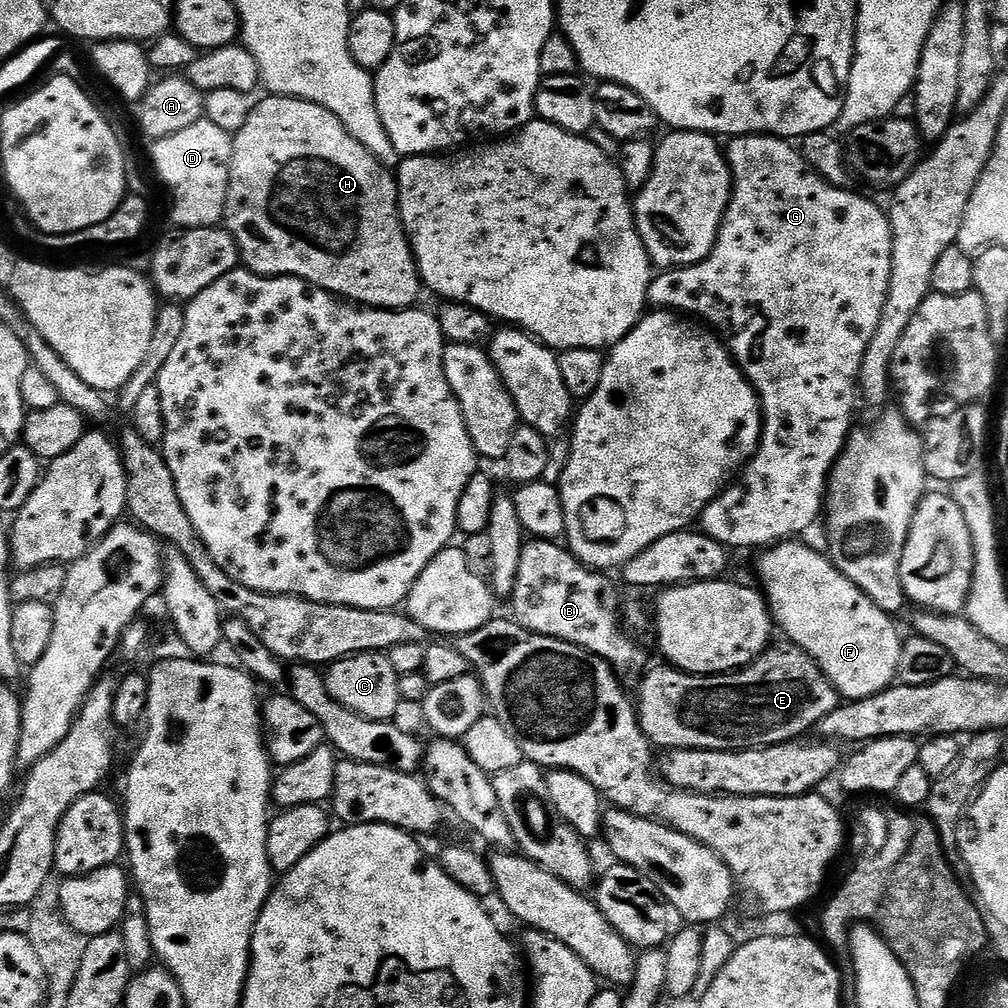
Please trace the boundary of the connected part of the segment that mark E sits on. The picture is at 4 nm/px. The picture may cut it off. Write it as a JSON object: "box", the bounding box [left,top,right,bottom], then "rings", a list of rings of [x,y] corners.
{"box":[634,642,842,752],"rings":[[[791,642],[783,643],[773,643],[753,664],[719,676],[692,676],[671,666],[649,667],[638,685],[640,697],[634,700],[644,737],[657,749],[664,748],[660,750],[697,748],[741,752],[743,748],[786,744],[803,737],[800,735],[811,728],[813,731],[826,714],[840,707],[842,697],[826,674],[822,674],[822,670],[801,648]]]}

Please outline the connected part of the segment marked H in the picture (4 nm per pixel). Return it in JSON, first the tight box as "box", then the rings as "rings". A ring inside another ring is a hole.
{"box":[223,95,422,310],"rings":[[[265,95],[261,104],[257,103],[252,109],[250,118],[246,118],[246,126],[232,136],[232,161],[230,162],[230,182],[226,194],[223,227],[236,239],[240,248],[240,259],[247,271],[255,272],[257,276],[297,276],[306,283],[321,288],[324,292],[331,292],[337,298],[348,302],[355,302],[360,306],[378,308],[381,310],[399,310],[411,308],[422,293],[420,273],[416,271],[416,257],[412,255],[412,246],[408,239],[404,224],[400,221],[400,190],[396,186],[396,177],[387,166],[362,142],[358,142],[322,106],[309,100],[299,100],[293,96]]]}

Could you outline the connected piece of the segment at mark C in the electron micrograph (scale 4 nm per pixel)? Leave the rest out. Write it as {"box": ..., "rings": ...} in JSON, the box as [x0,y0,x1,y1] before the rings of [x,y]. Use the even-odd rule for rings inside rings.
{"box":[324,652,402,721],"rings":[[[360,652],[357,656],[347,656],[327,665],[324,672],[326,690],[330,690],[330,698],[346,710],[354,710],[367,720],[395,721],[396,711],[402,708],[400,698],[400,675],[390,666],[390,658],[382,652]]]}

